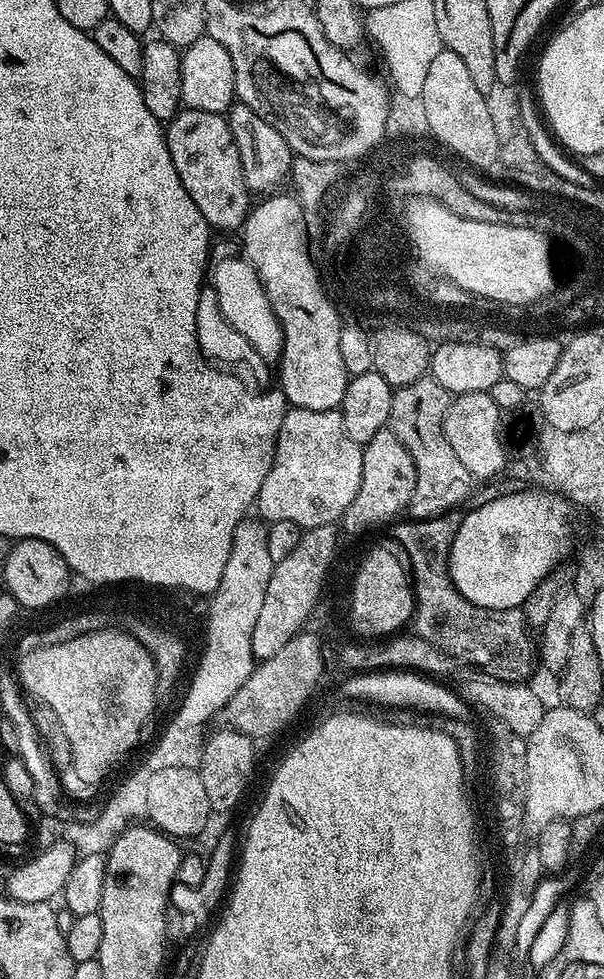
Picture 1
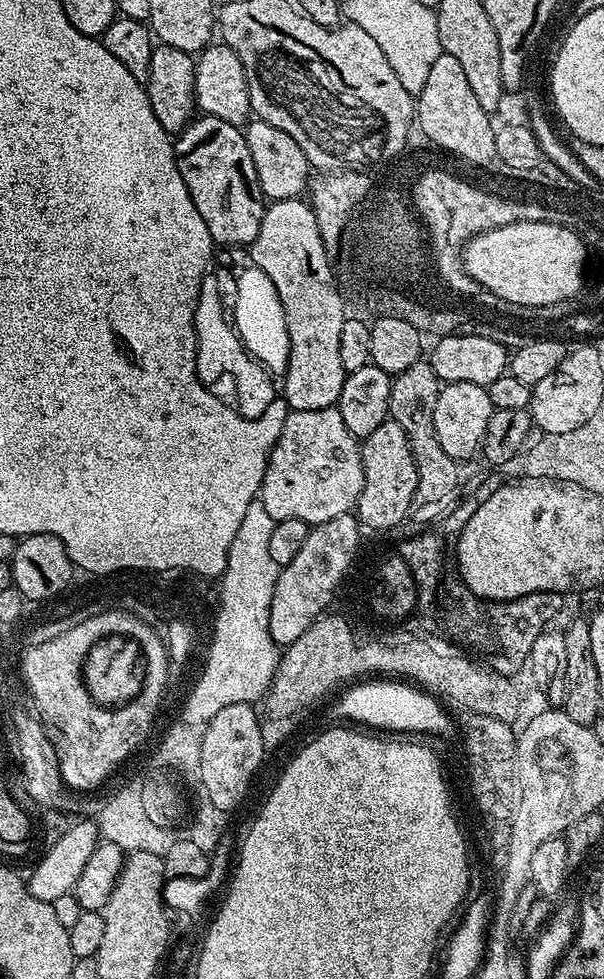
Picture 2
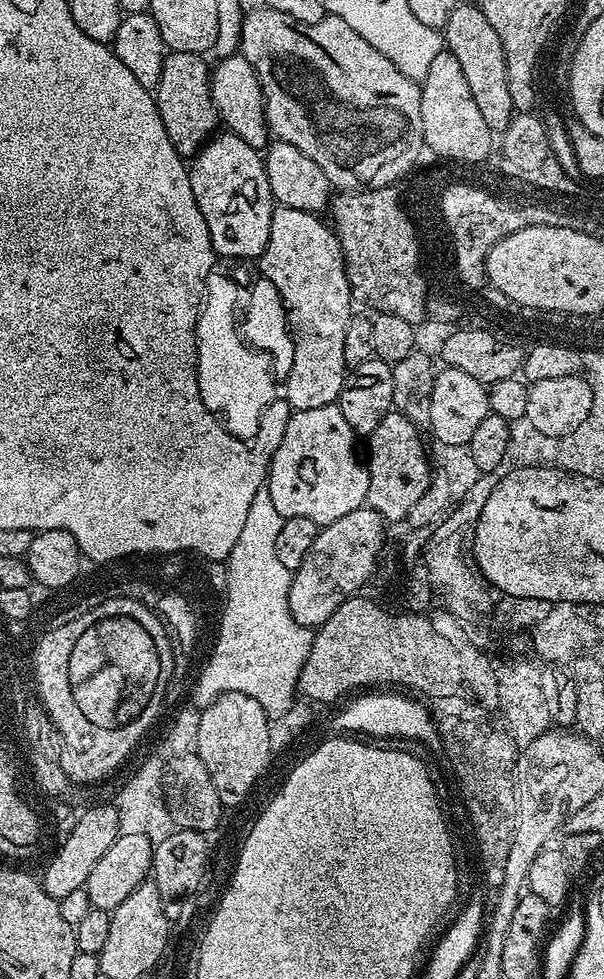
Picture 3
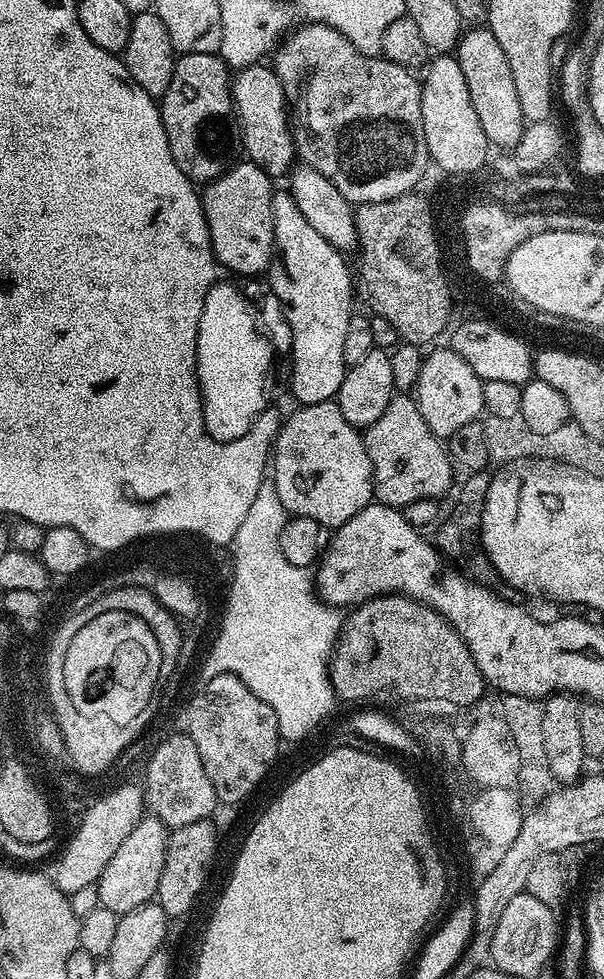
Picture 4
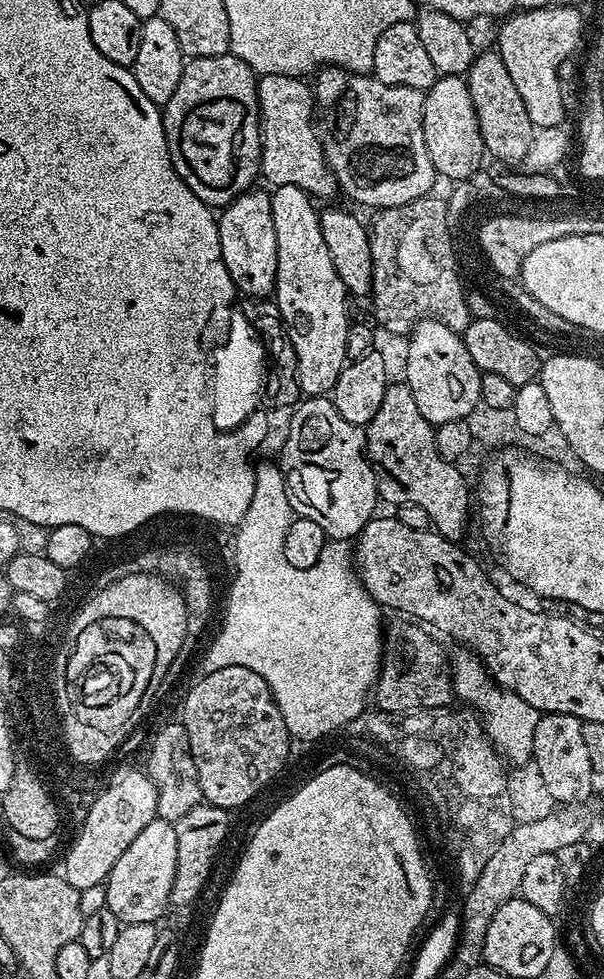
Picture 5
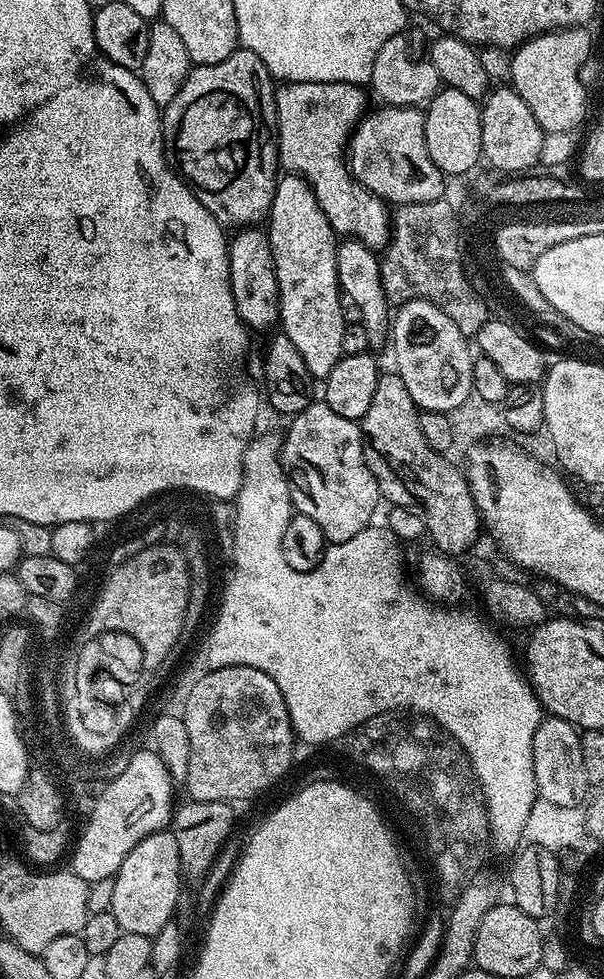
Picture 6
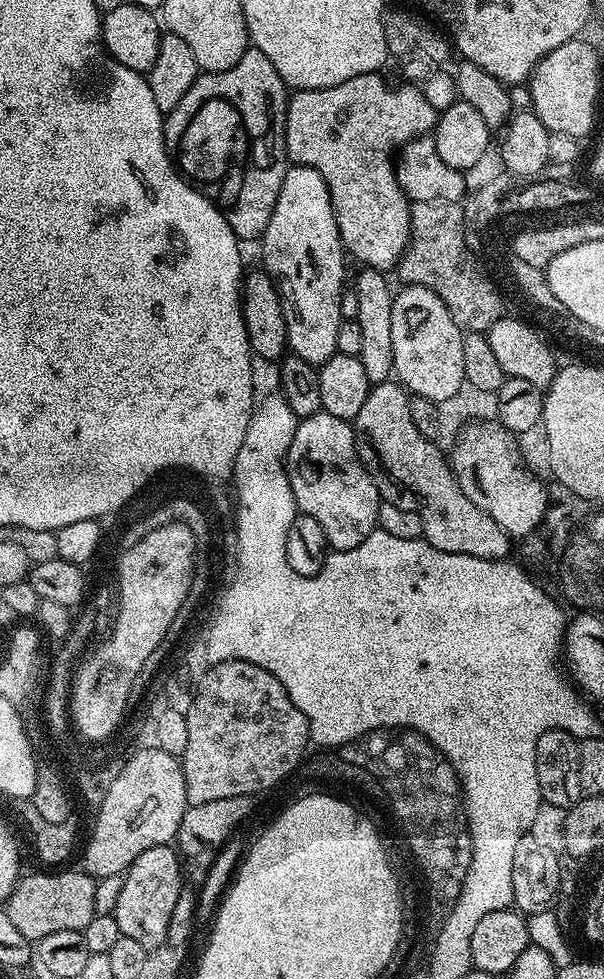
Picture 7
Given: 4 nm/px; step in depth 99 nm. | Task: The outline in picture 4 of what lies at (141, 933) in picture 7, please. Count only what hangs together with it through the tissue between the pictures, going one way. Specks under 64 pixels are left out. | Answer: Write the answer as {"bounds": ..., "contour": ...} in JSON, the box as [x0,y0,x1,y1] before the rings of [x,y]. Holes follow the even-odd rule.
{"bounds":[95,814,170,917],"contour":[[[145,814],[140,817],[138,826],[130,830],[130,835],[118,846],[118,851],[110,862],[106,862],[106,870],[102,870],[95,886],[100,899],[99,907],[114,910],[121,917],[130,910],[138,910],[138,906],[151,904],[156,900],[162,866],[166,860],[167,840],[170,829],[156,816]]]}

